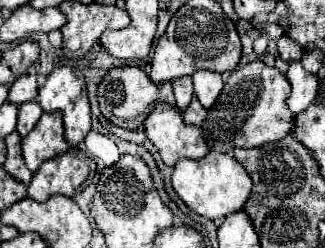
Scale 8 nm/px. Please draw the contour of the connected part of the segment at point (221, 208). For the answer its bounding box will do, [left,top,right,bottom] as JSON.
[173,151,251,221]

